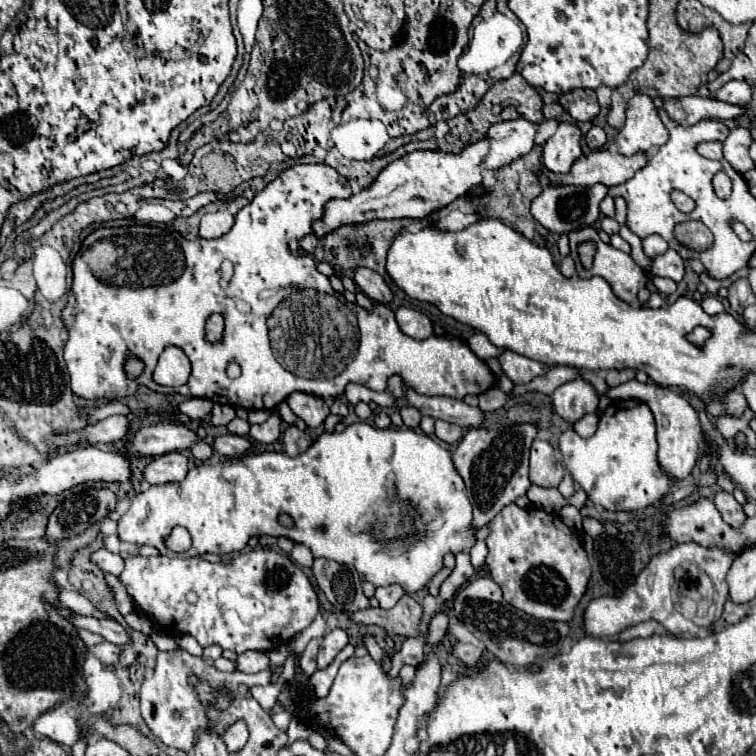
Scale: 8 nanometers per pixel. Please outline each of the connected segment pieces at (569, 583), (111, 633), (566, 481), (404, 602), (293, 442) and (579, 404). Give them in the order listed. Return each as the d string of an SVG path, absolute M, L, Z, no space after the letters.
M508 504L506 508L502 508L488 522L488 526L490 534L486 538L488 546L486 566L490 568L490 578L502 588L504 600L538 620L560 620L560 622L572 620L574 610L580 598L584 596L590 580L590 562L578 536L556 514L548 514L532 506L518 508L516 504Z
M60 608L60 614L66 616L66 618L72 618L72 622L76 624L76 628L86 628L90 632L96 632L104 640L108 640L108 642L112 642L116 646L122 646L122 644L126 644L126 640L130 640L130 634L126 632L126 628L122 628L116 620L86 618L86 616L78 616L78 614L70 612L68 608Z
M568 472L564 474L564 478L562 478L562 482L560 482L558 490L560 490L560 494L562 494L564 498L570 498L570 496L574 494L574 490L576 490L576 484L574 484L574 478L572 478Z
M404 594L398 604L390 610L384 608L368 608L360 612L352 612L350 620L356 624L374 624L386 630L388 636L404 636L404 638L418 638L420 620L422 620L422 606Z
M288 426L288 428L284 430L284 436L282 436L284 452L286 452L288 456L298 456L298 454L302 454L302 452L312 444L312 440L304 440L304 438L306 438L306 436L304 436L302 430L298 430L296 426Z
M582 378L556 388L552 400L556 414L562 416L568 424L576 424L580 418L584 418L586 414L596 414L600 408L600 396Z

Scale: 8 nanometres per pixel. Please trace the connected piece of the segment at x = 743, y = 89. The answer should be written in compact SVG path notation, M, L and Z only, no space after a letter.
M730 80L726 82L716 94L714 98L718 100L724 100L724 102L730 102L730 104L740 104L740 106L746 106L752 98L752 88L750 84L746 82L740 82L740 80Z

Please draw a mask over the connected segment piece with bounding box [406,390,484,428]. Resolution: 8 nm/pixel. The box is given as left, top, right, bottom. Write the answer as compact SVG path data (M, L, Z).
M406 390L408 402L422 412L422 416L430 416L434 420L446 420L450 424L458 424L462 428L478 426L482 422L482 412L478 408L472 408L464 404L462 400L448 398L448 396L420 396L414 390Z

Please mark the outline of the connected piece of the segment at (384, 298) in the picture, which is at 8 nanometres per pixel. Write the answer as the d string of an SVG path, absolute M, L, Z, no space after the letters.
M358 268L356 270L356 276L354 276L354 282L358 284L358 288L370 300L374 300L378 304L390 304L392 298L394 298L394 294L388 288L388 284L384 282L384 278L378 272L370 270L370 268Z

